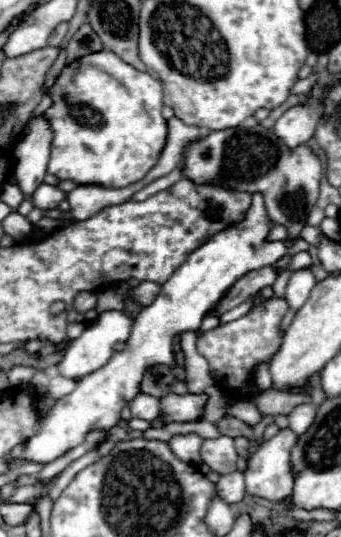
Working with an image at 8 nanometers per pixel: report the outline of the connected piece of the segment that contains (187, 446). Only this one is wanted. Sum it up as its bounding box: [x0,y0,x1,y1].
[168,434,204,468]

